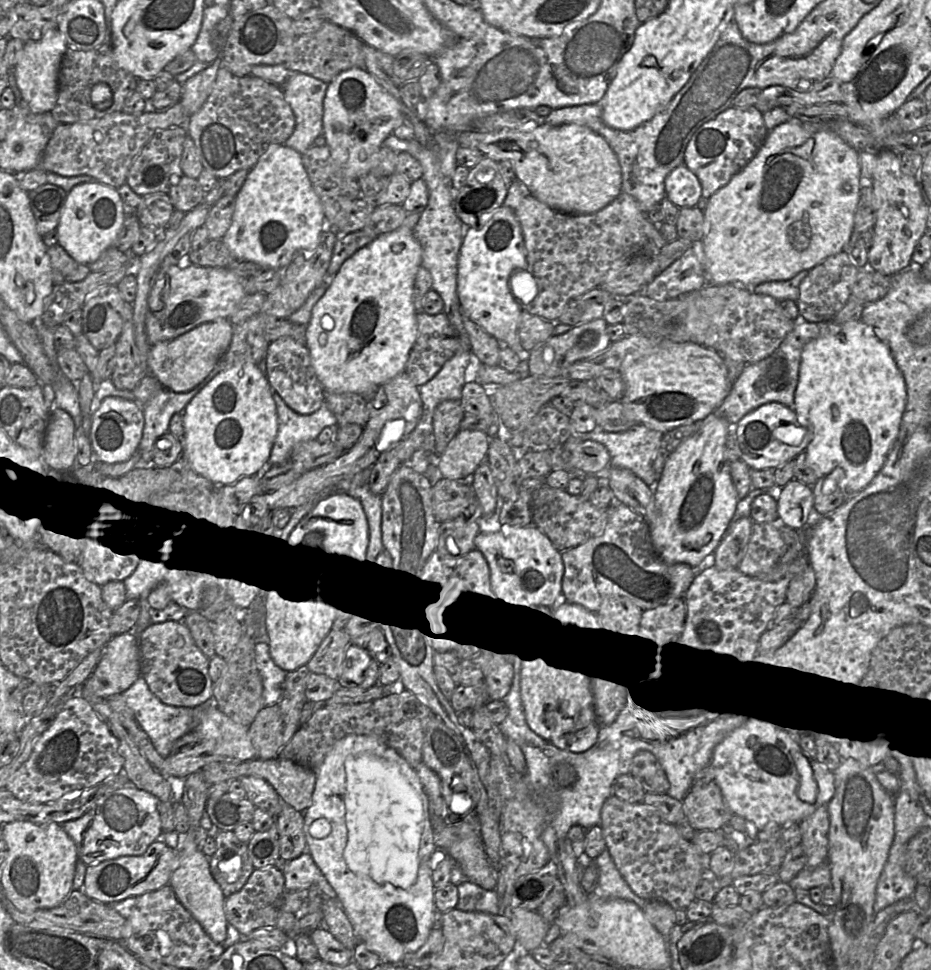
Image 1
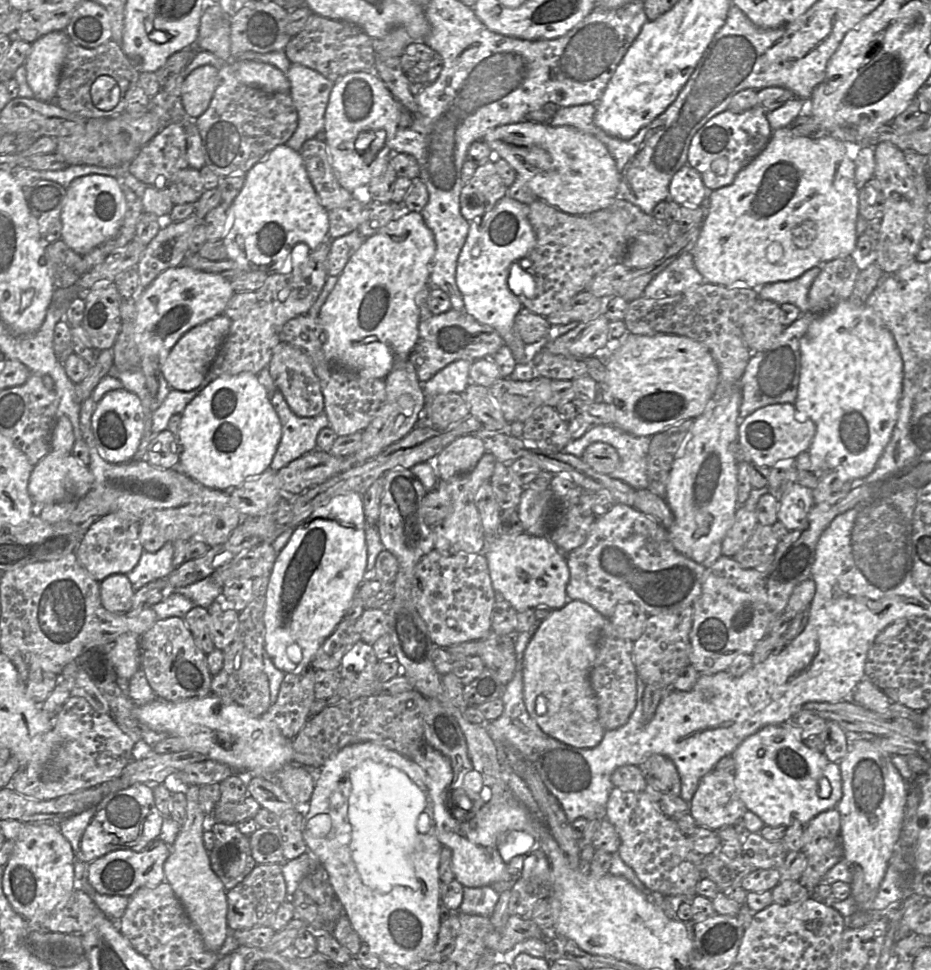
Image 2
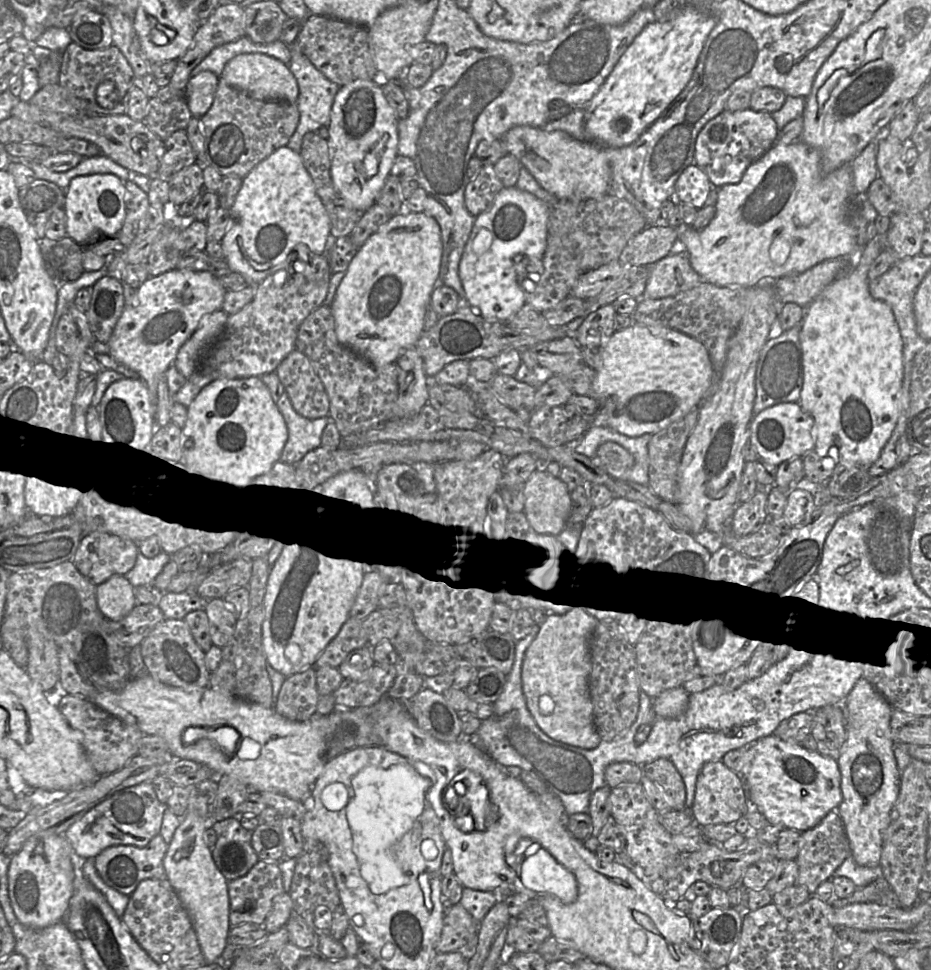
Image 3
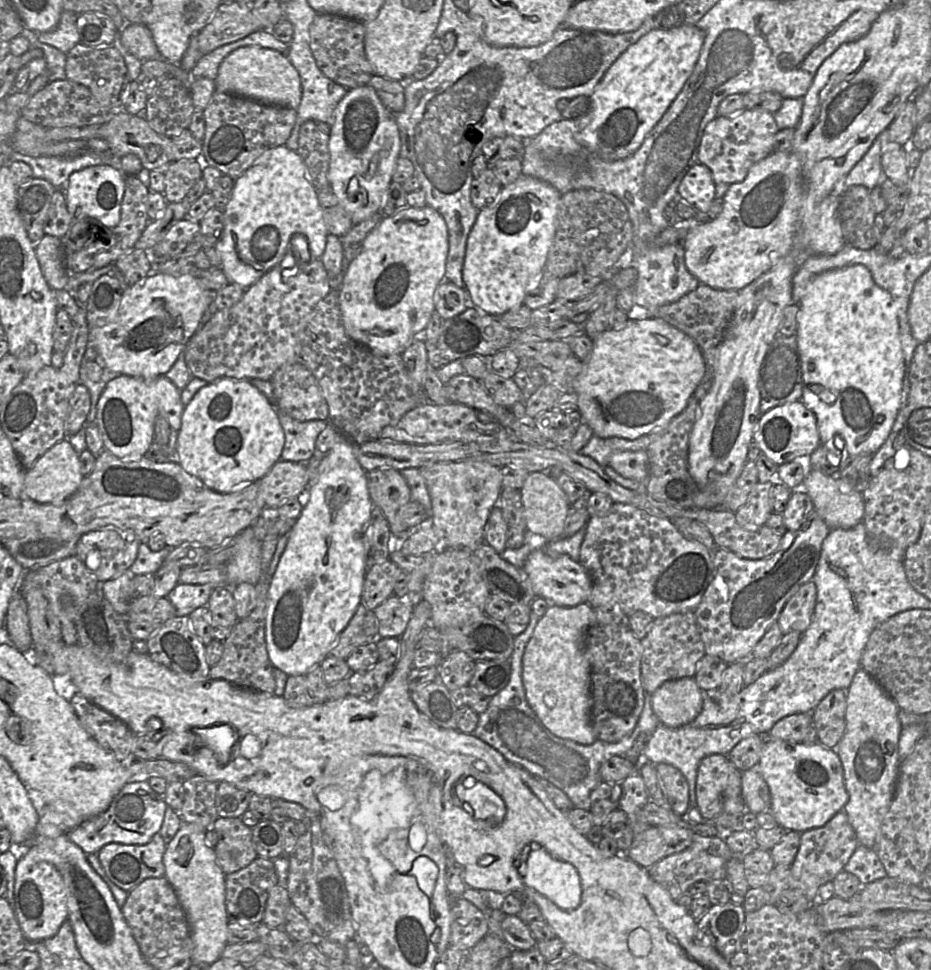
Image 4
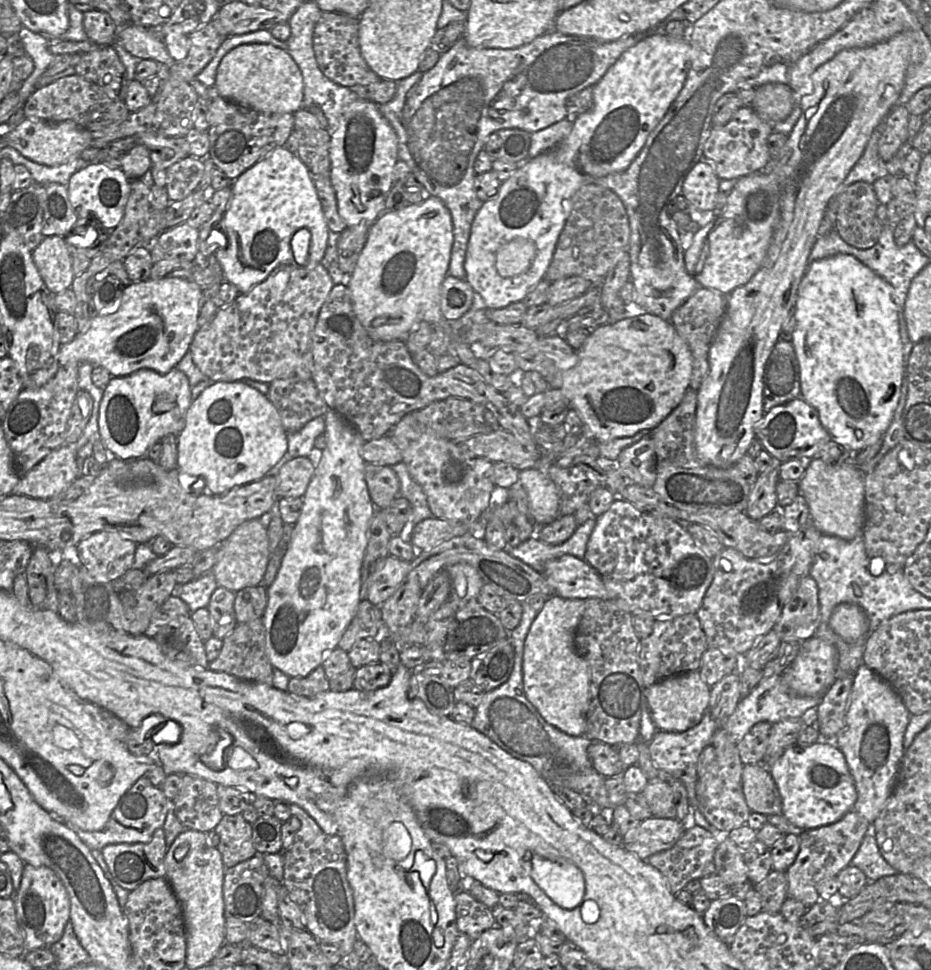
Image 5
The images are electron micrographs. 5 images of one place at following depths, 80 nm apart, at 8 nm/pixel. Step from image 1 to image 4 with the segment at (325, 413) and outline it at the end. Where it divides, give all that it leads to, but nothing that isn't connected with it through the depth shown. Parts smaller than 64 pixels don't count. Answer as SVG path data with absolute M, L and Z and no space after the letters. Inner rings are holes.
M277 408L285 433L281 460L306 463L315 453L316 439L326 427L326 420L298 421Z

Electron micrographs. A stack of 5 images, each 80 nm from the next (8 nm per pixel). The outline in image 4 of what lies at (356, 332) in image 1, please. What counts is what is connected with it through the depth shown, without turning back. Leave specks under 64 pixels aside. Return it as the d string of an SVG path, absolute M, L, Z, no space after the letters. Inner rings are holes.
M407 206L393 216L383 217L364 240L357 257L346 268L339 288L339 305L346 334L380 356L401 355L413 339L426 341L425 328L435 311L435 290L446 280L448 248L446 222L430 206Z

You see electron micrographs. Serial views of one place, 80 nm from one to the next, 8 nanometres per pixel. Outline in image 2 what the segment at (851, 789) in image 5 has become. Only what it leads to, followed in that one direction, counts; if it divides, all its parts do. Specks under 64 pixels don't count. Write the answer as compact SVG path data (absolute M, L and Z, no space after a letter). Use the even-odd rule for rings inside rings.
M787 724L767 725L747 737L732 753L735 761L734 780L739 797L748 811L771 827L788 827L794 822L805 825L823 811L835 808L842 796L840 768L826 756L808 748Z

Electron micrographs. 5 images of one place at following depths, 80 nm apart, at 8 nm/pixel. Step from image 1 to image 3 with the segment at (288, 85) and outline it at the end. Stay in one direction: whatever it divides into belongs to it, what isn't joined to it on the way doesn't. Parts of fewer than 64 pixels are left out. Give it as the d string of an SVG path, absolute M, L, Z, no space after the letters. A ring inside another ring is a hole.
M296 40L290 45L290 55L289 69L296 78L299 88L299 95L296 102L299 111L299 122L286 146L299 152L303 137L306 133L315 132L322 126L328 127L330 123L331 107L340 86L333 81L330 81L311 63L311 61L301 52Z

